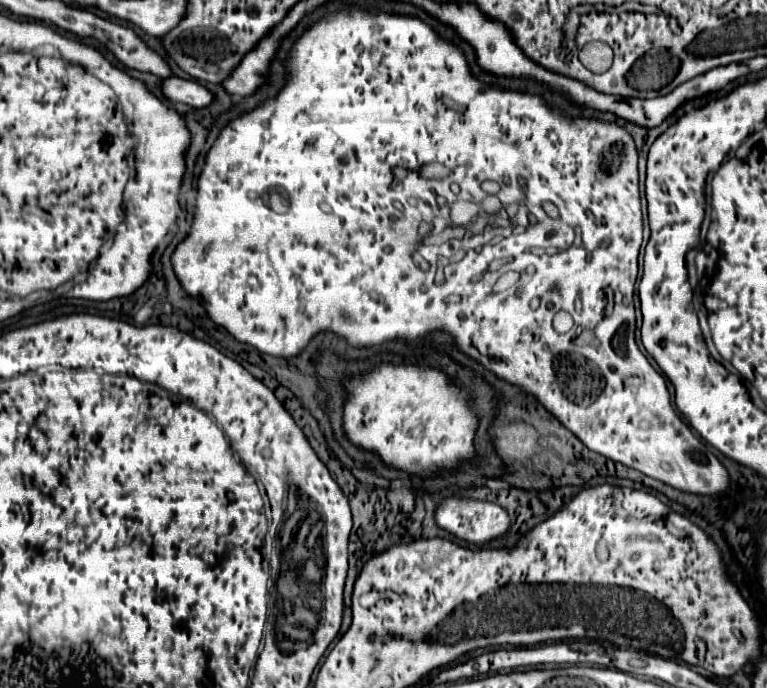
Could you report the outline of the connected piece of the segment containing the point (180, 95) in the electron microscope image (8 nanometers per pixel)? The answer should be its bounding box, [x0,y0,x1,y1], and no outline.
[163,77,213,109]

